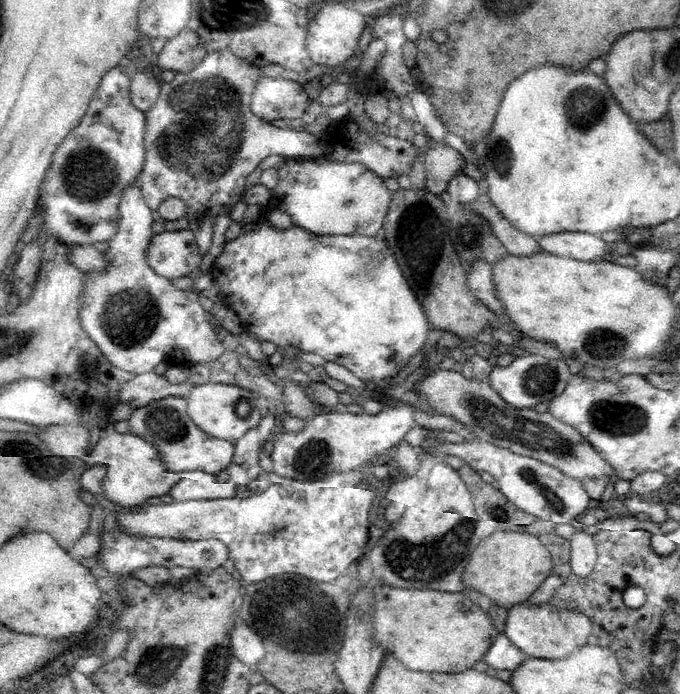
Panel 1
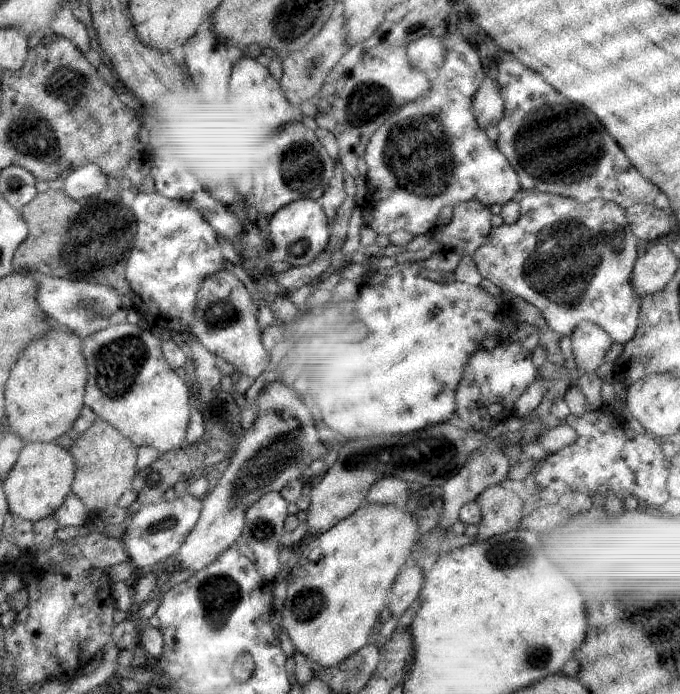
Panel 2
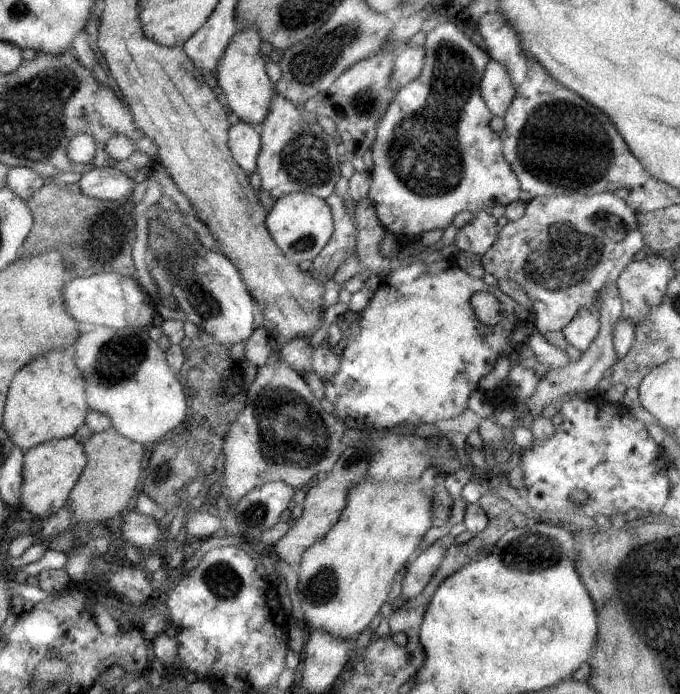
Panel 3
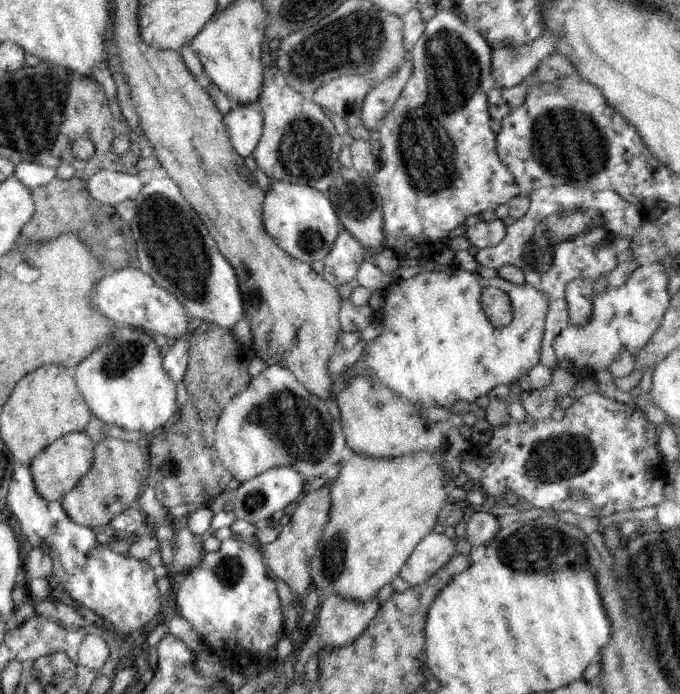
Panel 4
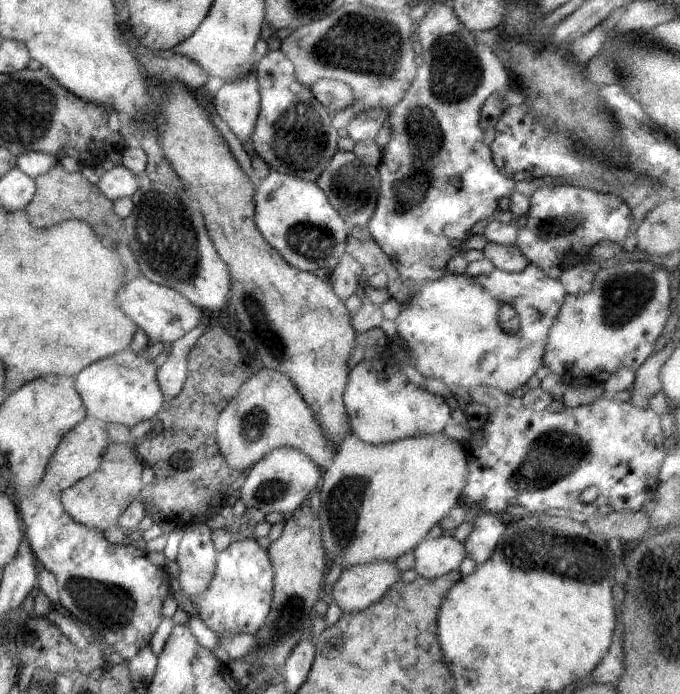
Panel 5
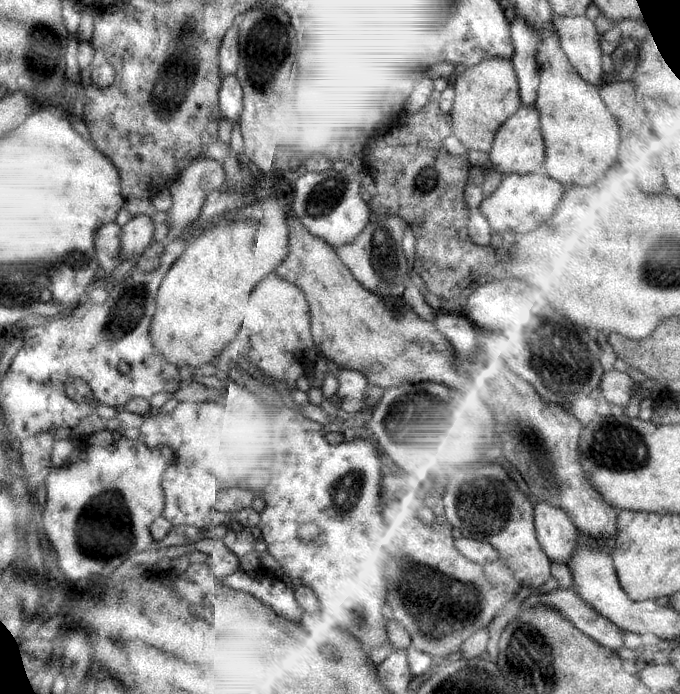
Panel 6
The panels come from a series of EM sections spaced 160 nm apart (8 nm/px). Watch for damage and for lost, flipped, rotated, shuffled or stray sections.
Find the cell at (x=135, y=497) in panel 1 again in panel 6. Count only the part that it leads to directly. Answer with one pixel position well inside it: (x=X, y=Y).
(x=596, y=580)

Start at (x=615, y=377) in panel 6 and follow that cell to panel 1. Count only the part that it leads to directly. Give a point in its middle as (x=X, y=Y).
(x=247, y=646)

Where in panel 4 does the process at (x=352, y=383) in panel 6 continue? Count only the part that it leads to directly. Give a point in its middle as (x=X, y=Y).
(x=339, y=267)

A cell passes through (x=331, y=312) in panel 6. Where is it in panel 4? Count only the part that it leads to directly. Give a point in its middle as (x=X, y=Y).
(x=293, y=313)

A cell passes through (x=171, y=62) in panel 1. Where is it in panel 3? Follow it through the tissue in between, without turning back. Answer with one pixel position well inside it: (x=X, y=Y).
(x=642, y=284)

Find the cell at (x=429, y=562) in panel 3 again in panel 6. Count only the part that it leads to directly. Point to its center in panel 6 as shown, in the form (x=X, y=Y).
(x=138, y=232)

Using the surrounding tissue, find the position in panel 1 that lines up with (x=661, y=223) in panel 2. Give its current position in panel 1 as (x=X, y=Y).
(x=144, y=56)

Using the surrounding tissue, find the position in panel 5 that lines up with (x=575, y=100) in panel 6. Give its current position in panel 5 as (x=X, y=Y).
(x=21, y=460)

